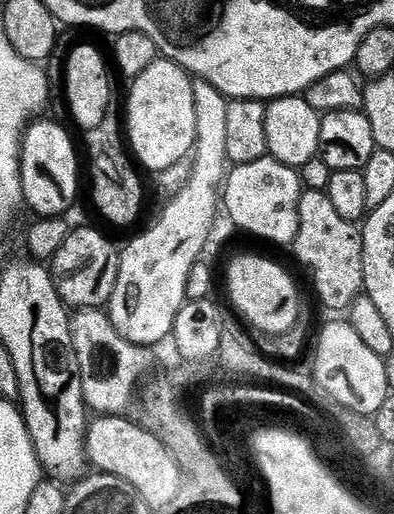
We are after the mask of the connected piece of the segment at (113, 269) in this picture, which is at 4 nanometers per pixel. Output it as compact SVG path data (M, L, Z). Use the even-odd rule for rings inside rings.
M75 227L52 259L54 285L62 303L74 310L105 309L116 290L121 261L119 245L114 245L104 233Z

